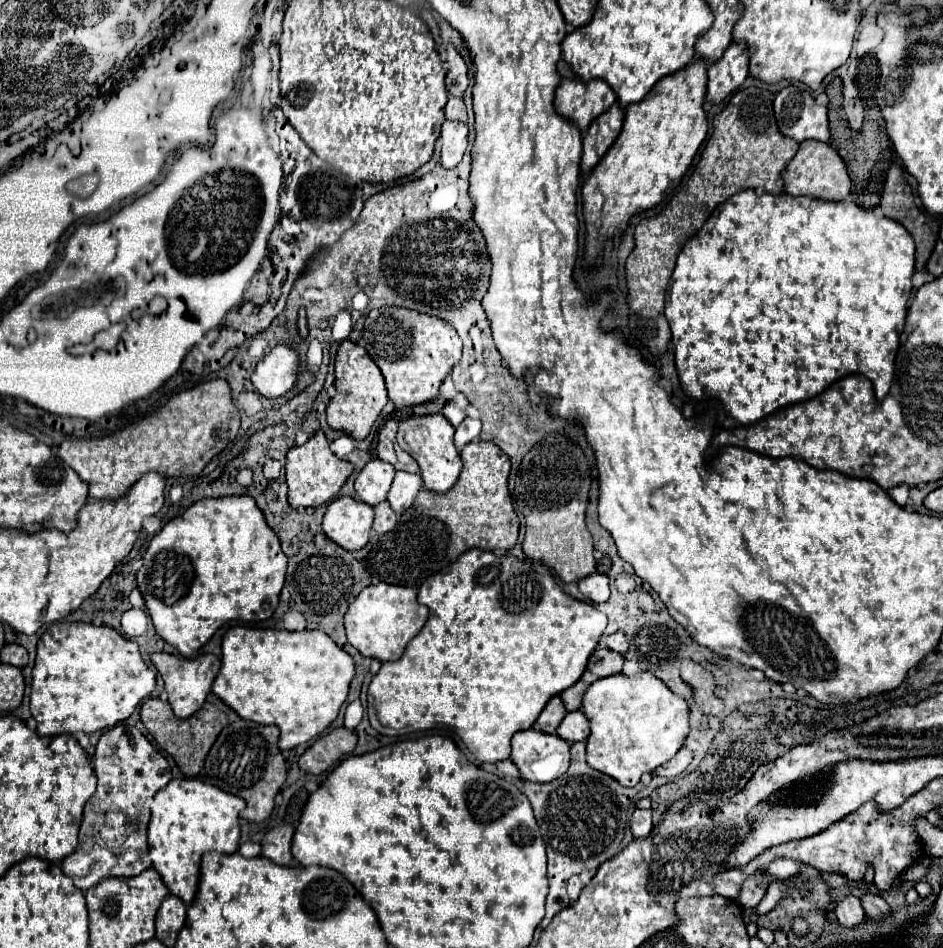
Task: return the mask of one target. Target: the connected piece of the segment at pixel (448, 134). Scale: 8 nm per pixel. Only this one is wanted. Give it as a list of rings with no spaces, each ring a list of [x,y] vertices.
[[[444,121],[442,125],[442,159],[440,165],[444,169],[452,169],[462,161],[462,155],[466,151],[466,137],[468,137],[468,125],[460,121]]]

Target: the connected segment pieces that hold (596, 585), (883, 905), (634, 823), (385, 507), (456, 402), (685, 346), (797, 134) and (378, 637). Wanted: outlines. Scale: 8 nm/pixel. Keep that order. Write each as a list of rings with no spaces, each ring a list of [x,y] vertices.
[[[592,573],[584,579],[578,581],[578,587],[582,591],[584,597],[588,597],[594,603],[602,603],[608,601],[610,597],[610,585],[608,585],[608,577],[602,573]]]
[[[866,893],[866,895],[862,895],[860,899],[862,899],[862,907],[864,907],[864,911],[866,911],[868,917],[882,919],[882,917],[888,915],[888,911],[890,911],[888,903],[886,903],[880,895],[876,895],[876,893]]]
[[[636,809],[634,815],[632,815],[632,821],[630,821],[630,829],[632,829],[632,835],[638,839],[638,837],[646,837],[650,835],[652,831],[652,811],[650,809]]]
[[[388,501],[378,503],[378,505],[374,507],[374,527],[372,527],[372,529],[374,529],[378,535],[382,535],[382,533],[388,533],[394,525],[396,525],[396,513],[394,513],[394,509],[390,507],[390,503],[388,503]]]
[[[458,393],[452,401],[448,401],[448,403],[444,405],[442,413],[444,413],[444,417],[446,417],[454,427],[458,427],[458,425],[464,421],[464,417],[466,417],[466,409],[468,409],[468,399],[466,399],[462,393]]]
[[[746,189],[732,195],[720,207],[716,207],[704,227],[694,237],[690,237],[686,247],[680,251],[676,269],[670,277],[670,289],[666,297],[666,319],[672,329],[676,369],[684,391],[694,399],[702,399],[702,395],[718,397],[724,403],[726,411],[738,423],[744,425],[756,423],[766,415],[774,413],[776,409],[806,401],[830,387],[832,381],[838,381],[842,379],[842,375],[850,373],[860,373],[868,377],[876,387],[876,399],[882,399],[888,394],[894,380],[894,357],[898,351],[898,341],[908,311],[908,299],[912,293],[912,273],[914,239],[894,219],[876,217],[870,209],[858,207],[856,203],[848,201],[822,201],[814,197],[792,197],[788,193],[758,195],[754,189]]]
[[[800,83],[784,87],[774,99],[774,117],[778,121],[778,129],[782,135],[792,139],[806,141],[828,141],[828,107],[818,105],[812,97],[810,89],[802,87]]]
[[[368,585],[362,593],[350,603],[344,625],[348,643],[354,645],[362,655],[384,661],[396,661],[402,657],[408,641],[418,635],[428,619],[428,607],[416,601],[416,589],[402,585]]]

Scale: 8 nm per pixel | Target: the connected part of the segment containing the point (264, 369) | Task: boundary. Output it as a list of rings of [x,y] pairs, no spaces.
[[[276,345],[254,369],[252,383],[268,399],[278,399],[294,387],[298,371],[298,355],[286,345]]]

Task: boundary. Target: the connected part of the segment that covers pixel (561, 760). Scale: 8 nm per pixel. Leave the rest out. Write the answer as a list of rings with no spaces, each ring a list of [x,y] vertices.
[[[524,729],[512,737],[512,761],[524,781],[548,783],[566,773],[570,745],[558,735]]]

